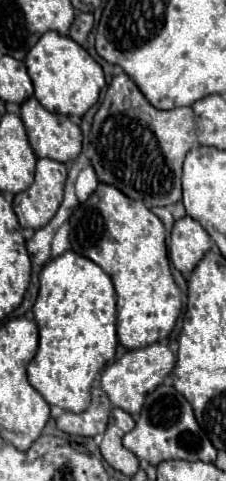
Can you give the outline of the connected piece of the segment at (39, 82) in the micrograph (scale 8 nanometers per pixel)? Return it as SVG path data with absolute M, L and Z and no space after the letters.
M55 31L45 33L35 43L35 47L25 57L25 65L33 81L37 101L51 113L83 117L97 103L101 87L105 85L101 65L91 59L91 55L81 45L71 41L71 37L59 35Z

